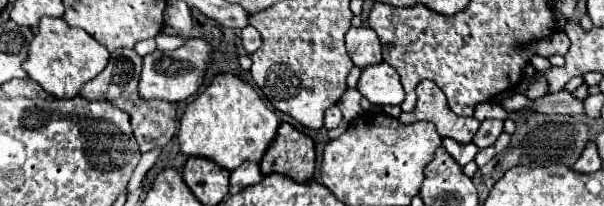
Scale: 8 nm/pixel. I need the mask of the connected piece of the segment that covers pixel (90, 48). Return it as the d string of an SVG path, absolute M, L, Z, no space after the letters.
M42 17L30 43L30 57L24 61L22 67L32 81L42 85L46 93L60 99L72 99L80 93L84 83L94 79L106 67L108 57L110 51L85 30L66 25L64 19Z

